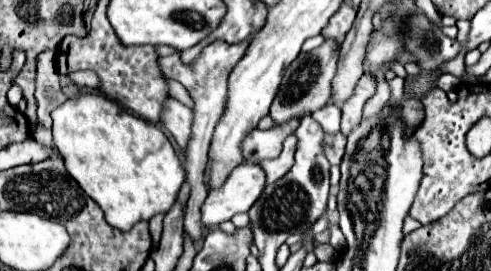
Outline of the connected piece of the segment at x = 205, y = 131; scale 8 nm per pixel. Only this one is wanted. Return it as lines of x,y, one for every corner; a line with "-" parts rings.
248,38
244,44
236,44
236,46
230,46
222,40
216,40
216,42
212,42
204,48
202,56
192,66
182,64
180,52
174,52
166,58
158,58
158,68
162,70
162,74
166,78
178,80
188,90
188,94
194,102
194,108
192,108
192,112
194,112
192,134
190,134
190,140
186,144
186,162
184,162
188,184
190,184
190,198
188,198
186,218
184,218
184,230
192,236
194,242
200,242
202,234
204,234
204,226
200,222
200,206
208,196
208,188
206,188
206,182
204,182
204,168
206,168
206,160
208,160
210,138
214,134
214,126
218,124
218,118
222,116
224,102
226,102
226,80
228,80
228,74
232,72
232,68
236,66
236,62
246,52
246,44
250,44
250,40
252,38

